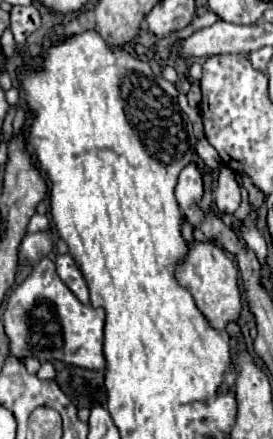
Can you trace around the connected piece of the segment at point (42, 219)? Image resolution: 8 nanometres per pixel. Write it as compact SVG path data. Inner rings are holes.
M34 214L28 222L28 234L34 234L34 232L42 232L42 230L48 230L50 228L50 220L46 214Z

